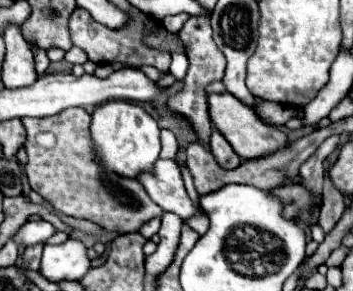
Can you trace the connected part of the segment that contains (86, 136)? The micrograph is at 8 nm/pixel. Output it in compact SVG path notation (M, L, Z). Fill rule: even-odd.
M62 111L60 115L42 119L22 119L26 127L26 177L38 195L42 195L56 211L76 219L88 219L106 231L132 233L146 221L162 217L164 211L146 195L138 179L118 179L94 163L94 145L90 139L88 111Z

